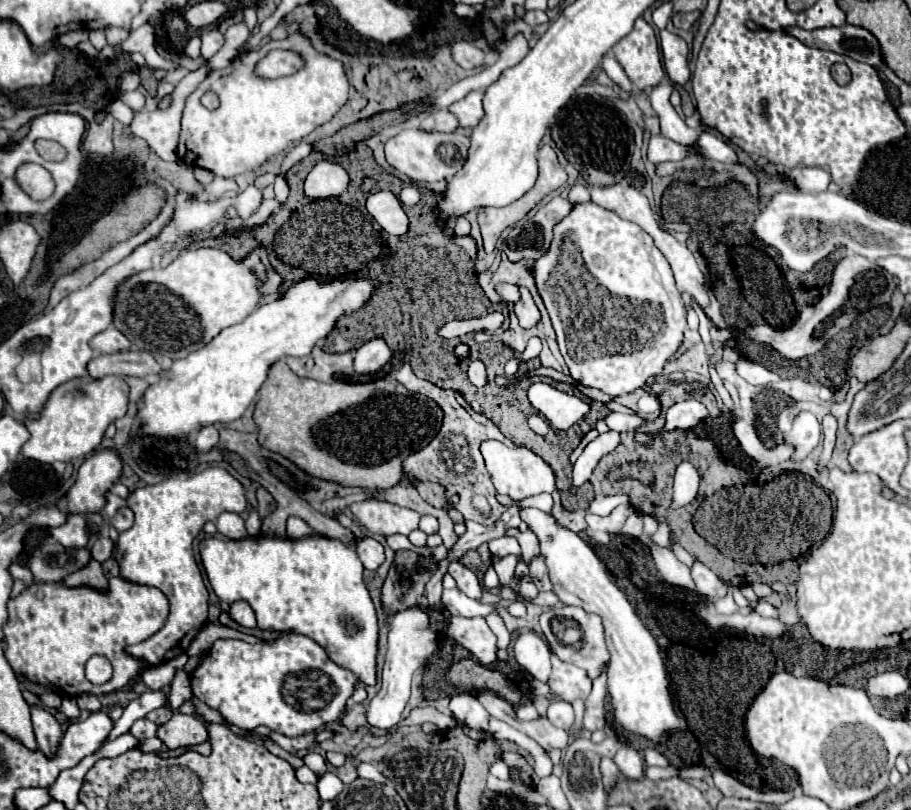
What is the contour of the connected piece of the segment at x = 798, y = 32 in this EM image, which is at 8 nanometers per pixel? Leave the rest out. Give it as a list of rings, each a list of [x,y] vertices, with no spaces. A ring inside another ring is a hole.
[[[844,24],[840,28],[818,28],[818,30],[802,30],[798,26],[792,26],[786,28],[786,32],[810,48],[846,54],[858,62],[866,62],[876,68],[884,66],[880,58],[878,40],[860,26]]]

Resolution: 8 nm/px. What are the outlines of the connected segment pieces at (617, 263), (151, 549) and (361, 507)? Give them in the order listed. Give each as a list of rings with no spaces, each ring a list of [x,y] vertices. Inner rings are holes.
[[[594,202],[574,206],[572,212],[556,224],[548,254],[534,264],[534,278],[552,318],[560,354],[564,356],[572,378],[584,386],[600,388],[612,398],[630,394],[644,386],[648,378],[662,374],[664,364],[682,344],[686,306],[676,290],[666,258],[638,224],[626,222],[618,214],[604,210]],[[598,286],[608,294],[598,294]],[[598,338],[604,342],[604,348],[598,346]]]
[[[206,468],[186,478],[168,478],[154,486],[144,486],[128,496],[136,520],[134,526],[118,536],[116,558],[120,554],[120,576],[132,584],[154,586],[170,602],[164,626],[148,640],[127,646],[125,651],[146,666],[160,666],[184,654],[194,636],[208,620],[208,590],[192,554],[192,540],[204,522],[216,520],[222,512],[244,512],[248,502],[244,486],[224,468]]]
[[[362,500],[350,504],[354,520],[374,534],[410,534],[418,528],[420,514],[384,500]]]

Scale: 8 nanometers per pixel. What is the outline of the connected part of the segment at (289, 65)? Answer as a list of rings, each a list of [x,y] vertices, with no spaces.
[[[272,50],[260,64],[256,66],[256,72],[262,78],[278,78],[278,76],[288,76],[294,74],[298,68],[302,68],[302,58],[294,52],[282,52],[282,50]]]

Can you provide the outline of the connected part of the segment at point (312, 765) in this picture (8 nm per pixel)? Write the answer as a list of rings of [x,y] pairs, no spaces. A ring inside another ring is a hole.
[[[308,754],[308,756],[304,758],[304,764],[306,764],[312,772],[316,772],[318,778],[322,778],[322,776],[326,774],[326,760],[324,760],[320,754]]]

